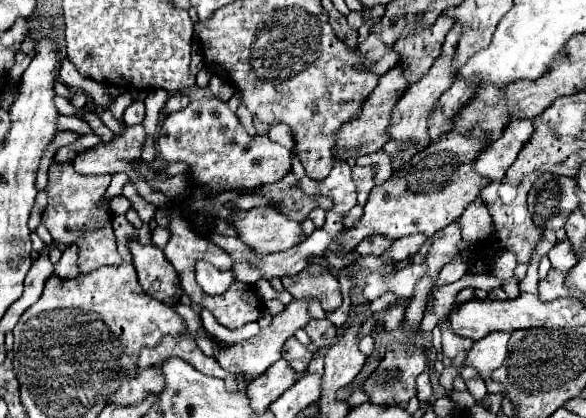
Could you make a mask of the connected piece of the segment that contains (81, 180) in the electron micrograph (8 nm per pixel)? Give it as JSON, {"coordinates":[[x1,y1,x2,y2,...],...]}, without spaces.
{"coordinates":[[54,162,48,170,48,178,50,178,46,186,48,206,42,220,48,232,52,234,54,242,60,242,66,246,71,244,78,246,78,267,83,275,101,266,120,265,122,259,117,251,112,214,108,208,98,206,112,176,82,176,74,172,70,162,64,162,64,164]]}

